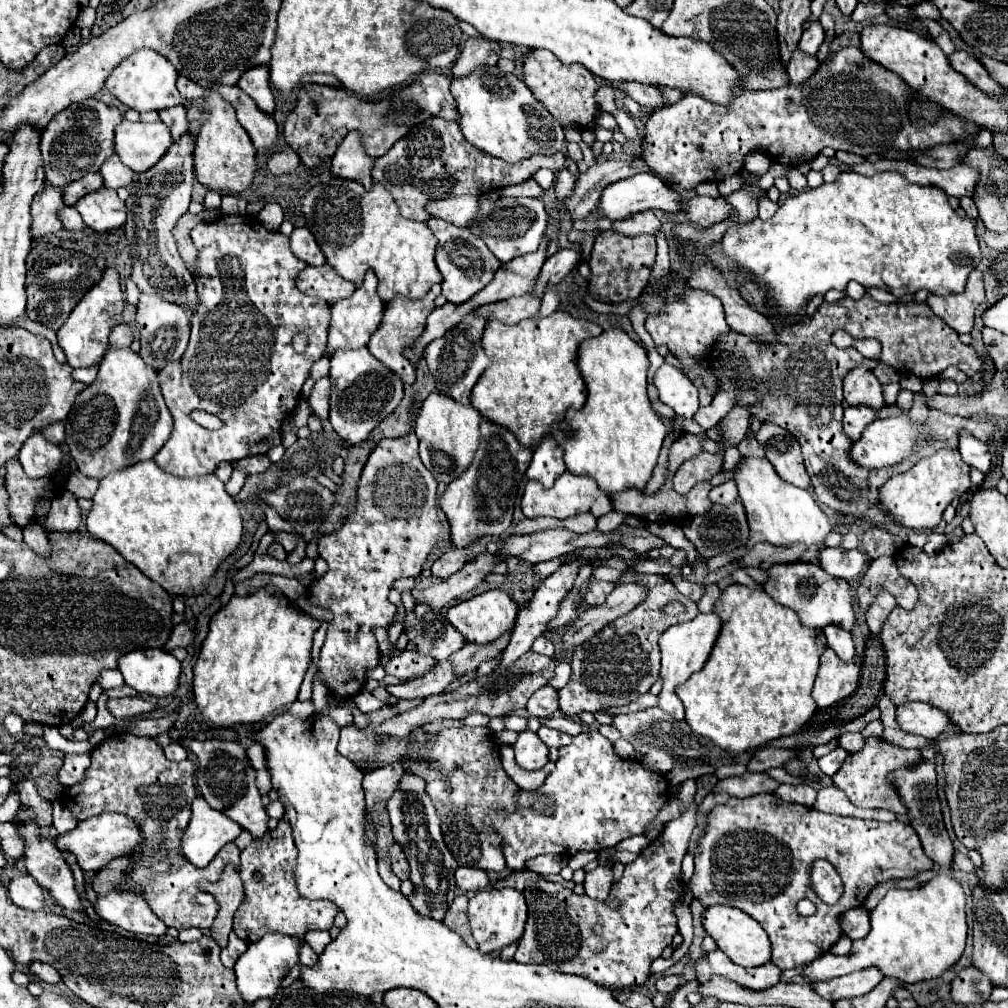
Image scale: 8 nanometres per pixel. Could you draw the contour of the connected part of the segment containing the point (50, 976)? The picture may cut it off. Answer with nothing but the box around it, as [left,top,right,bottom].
[29,961,61,983]

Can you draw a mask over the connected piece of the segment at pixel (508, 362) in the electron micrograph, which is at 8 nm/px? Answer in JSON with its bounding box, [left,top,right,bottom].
[471,311,601,447]

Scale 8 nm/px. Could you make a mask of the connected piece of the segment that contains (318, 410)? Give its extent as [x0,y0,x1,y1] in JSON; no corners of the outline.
[309,377,331,419]

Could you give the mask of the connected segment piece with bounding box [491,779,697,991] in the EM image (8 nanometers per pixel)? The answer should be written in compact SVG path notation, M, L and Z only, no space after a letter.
M685 781L677 795L683 813L669 821L661 835L653 839L655 843L645 847L633 863L625 865L623 877L611 887L611 895L623 903L619 911L613 911L587 895L575 895L571 889L545 881L533 871L513 871L509 877L491 883L493 889L515 887L517 891L523 891L527 899L529 919L515 961L545 963L551 969L581 975L613 991L643 985L651 975L651 963L661 957L663 949L671 945L677 933L673 905L683 897L681 859L687 853L687 843L695 827L695 793L695 781Z

